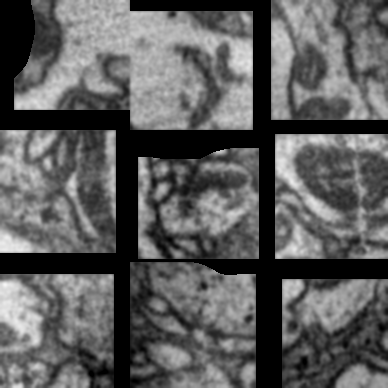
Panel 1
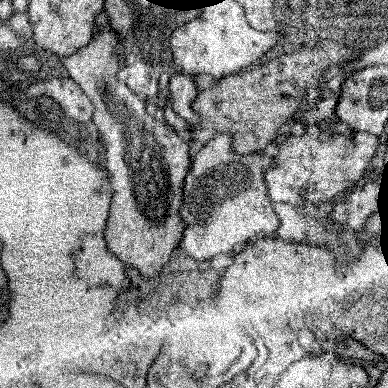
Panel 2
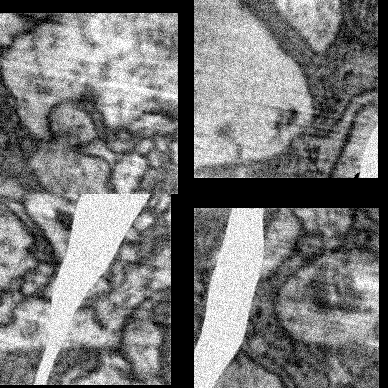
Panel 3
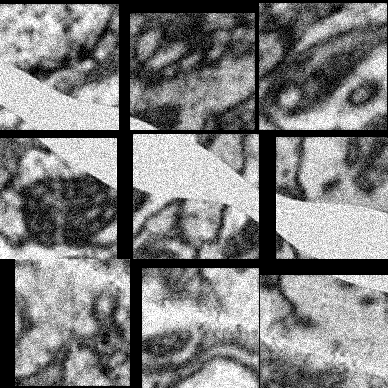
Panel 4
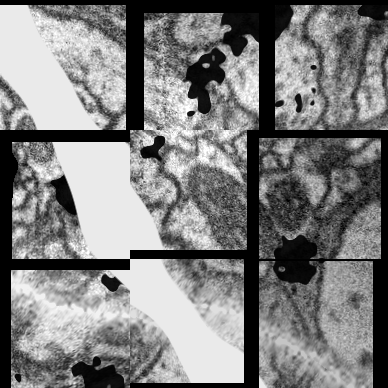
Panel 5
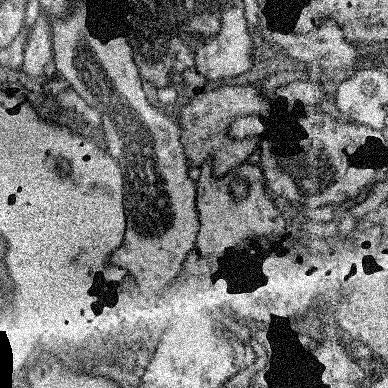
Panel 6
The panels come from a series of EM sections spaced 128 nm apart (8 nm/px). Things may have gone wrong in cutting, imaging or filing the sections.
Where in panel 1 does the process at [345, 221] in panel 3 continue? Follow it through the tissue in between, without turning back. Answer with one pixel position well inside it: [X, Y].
[341, 165]

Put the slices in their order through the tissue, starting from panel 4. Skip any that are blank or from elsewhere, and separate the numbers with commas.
4, 1, 6, 2, 5, 3

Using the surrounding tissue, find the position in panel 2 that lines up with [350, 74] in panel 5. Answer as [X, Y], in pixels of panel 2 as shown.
[126, 50]

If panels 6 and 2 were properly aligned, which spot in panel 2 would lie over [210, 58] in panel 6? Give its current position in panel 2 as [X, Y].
[207, 56]

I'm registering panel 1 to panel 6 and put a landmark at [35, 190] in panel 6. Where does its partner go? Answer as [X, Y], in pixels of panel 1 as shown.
[189, 104]

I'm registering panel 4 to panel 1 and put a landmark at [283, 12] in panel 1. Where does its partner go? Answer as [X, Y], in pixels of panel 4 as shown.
[283, 124]

